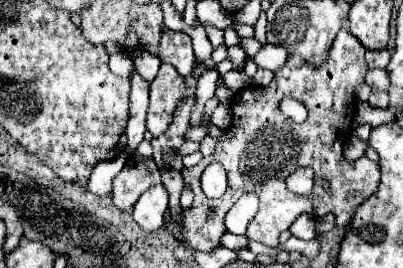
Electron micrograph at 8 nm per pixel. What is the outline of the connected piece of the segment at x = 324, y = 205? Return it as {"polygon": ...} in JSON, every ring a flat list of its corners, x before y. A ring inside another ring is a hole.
{"polygon":[[341,30,333,42,333,52,329,60,319,70,309,68,297,56,289,56,287,64,275,72,275,78,269,86,249,86,235,94,231,110,233,124,225,134,225,140,217,142,215,154,205,157,193,168,183,168,181,176,187,188,193,192,191,208,183,210,179,220,173,214,165,214,165,232,177,238,177,242,193,252,211,252,221,246,225,234,225,214,245,192,255,192,259,198,259,210,249,224,249,240,261,242,275,248,279,244,279,234,287,230,295,218,307,212,313,218,321,218,329,212,335,216,335,226,347,226,355,208,367,200,379,186,379,166,367,156,361,156,357,162,343,160,343,144,349,138,351,118,353,118,353,92,363,84,367,72,365,48,351,36,349,30],[295,96,295,100,309,100,309,116,303,124,287,120,277,104,281,98],[209,160,217,160,227,170,229,186,219,200,209,200,201,190,201,174],[309,166,315,172,313,192,299,196,287,190,285,178,293,170],[323,180,329,180,329,188,323,188]]}

